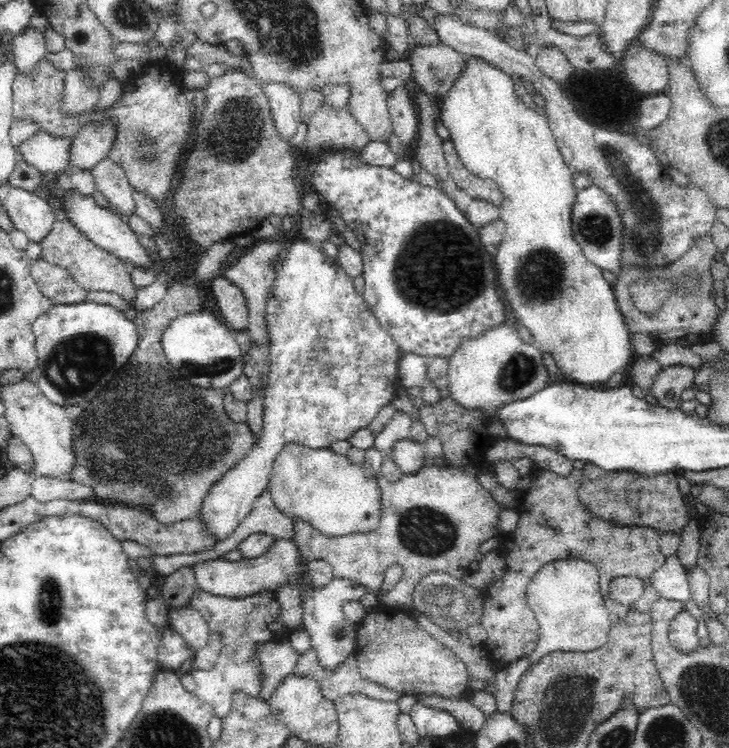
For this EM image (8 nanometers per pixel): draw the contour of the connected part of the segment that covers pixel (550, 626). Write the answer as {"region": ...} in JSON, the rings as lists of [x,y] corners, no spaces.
{"region":[[[556,560],[538,570],[528,586],[528,606],[540,624],[538,648],[532,652],[532,664],[550,652],[592,652],[610,638],[612,614],[602,596],[600,570],[592,562]]]}

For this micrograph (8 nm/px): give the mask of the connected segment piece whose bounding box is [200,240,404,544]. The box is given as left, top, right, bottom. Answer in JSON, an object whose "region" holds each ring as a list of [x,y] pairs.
{"region":[[[296,240],[288,244],[286,260],[276,276],[268,304],[266,304],[268,340],[270,340],[270,378],[264,396],[264,432],[262,438],[250,448],[250,452],[230,468],[208,492],[202,502],[202,522],[206,534],[214,542],[222,542],[232,534],[240,522],[252,512],[256,500],[268,490],[274,460],[282,448],[290,442],[308,446],[312,450],[328,450],[338,440],[352,438],[358,430],[368,428],[378,412],[396,396],[398,366],[404,352],[396,346],[392,334],[388,334],[376,314],[370,310],[362,294],[356,292],[356,278],[348,276],[336,258],[328,258],[324,244]]]}

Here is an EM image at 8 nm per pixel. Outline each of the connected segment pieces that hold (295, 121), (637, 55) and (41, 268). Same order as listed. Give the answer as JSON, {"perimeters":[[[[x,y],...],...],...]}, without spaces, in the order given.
{"perimeters":[[[[268,82],[262,84],[264,94],[270,100],[270,110],[272,110],[272,118],[274,118],[274,128],[278,130],[278,136],[286,142],[290,142],[302,120],[300,120],[300,106],[302,106],[302,98],[300,94],[280,82]]],[[[638,40],[628,46],[628,50],[622,54],[622,70],[628,78],[628,82],[640,92],[640,94],[662,94],[668,92],[670,86],[670,70],[668,60],[662,58],[656,52],[646,50]]],[[[34,260],[30,268],[32,280],[36,288],[50,298],[54,306],[66,306],[66,304],[84,304],[86,290],[72,278],[72,274],[64,268],[58,268],[46,260]]]]}

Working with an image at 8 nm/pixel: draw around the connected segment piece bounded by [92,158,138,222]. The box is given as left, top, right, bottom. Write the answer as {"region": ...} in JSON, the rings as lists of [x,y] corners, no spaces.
{"region":[[[100,160],[94,168],[92,174],[96,178],[96,188],[108,198],[112,204],[112,212],[120,216],[122,220],[130,220],[138,216],[138,206],[134,200],[134,188],[126,176],[126,170],[120,168],[112,160]]]}

